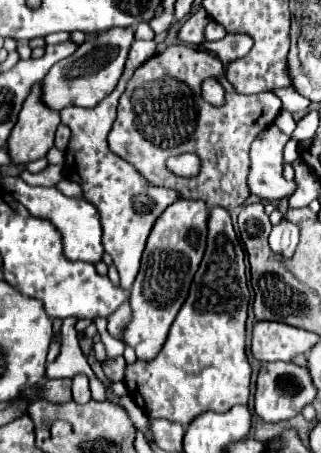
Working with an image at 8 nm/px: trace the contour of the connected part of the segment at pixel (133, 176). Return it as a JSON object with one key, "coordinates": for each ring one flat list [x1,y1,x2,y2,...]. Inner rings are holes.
{"coordinates":[[134,41,128,53,124,75,120,77,116,89,102,99,96,107,84,109,84,107,64,107,60,111,62,123,72,129,72,137,66,149,66,163,64,163,64,177,70,181,80,183,84,197,98,207,100,219,102,219,102,245,104,251,112,257,114,265,120,273,120,286,129,290,136,279,142,251,146,247,146,239,156,223,156,219,176,199,180,199,180,193,175,190,158,187,148,183,134,165,126,163,122,157,112,153,108,149,108,133,112,129,112,123,116,119,116,107,118,99,126,89,126,83,134,75,134,71,148,61,156,53,154,41]]}

